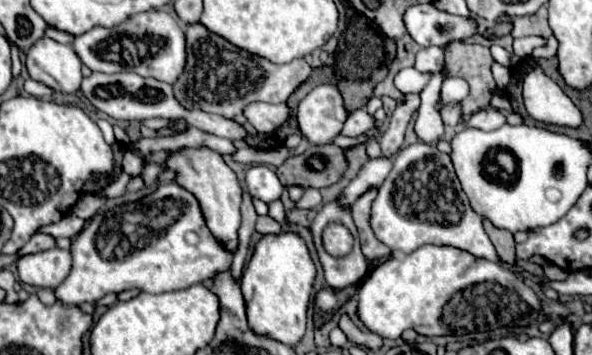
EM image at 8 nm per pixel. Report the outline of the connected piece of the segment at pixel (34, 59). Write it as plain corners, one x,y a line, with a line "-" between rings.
49,36
39,38
25,52
25,68
33,80
39,80
59,92
77,92
81,86
81,60
69,44
59,44

